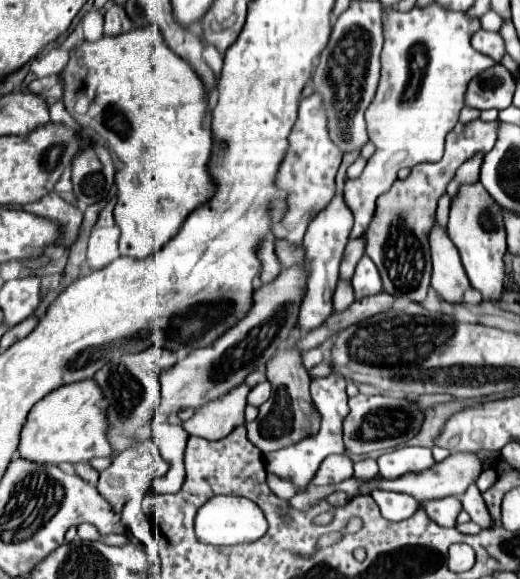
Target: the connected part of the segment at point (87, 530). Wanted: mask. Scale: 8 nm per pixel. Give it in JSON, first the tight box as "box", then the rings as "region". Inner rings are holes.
{"box":[77,523,100,541],"region":[[[83,523],[77,527],[77,533],[83,541],[95,541],[100,537],[100,533],[89,523]]]}

